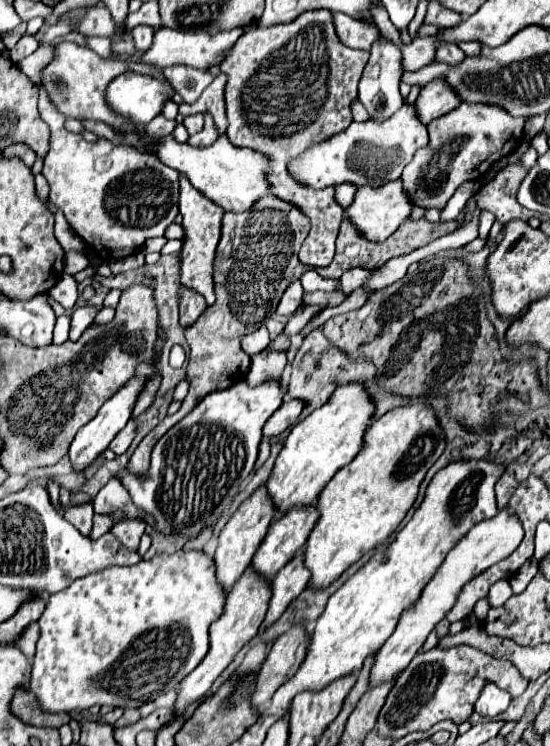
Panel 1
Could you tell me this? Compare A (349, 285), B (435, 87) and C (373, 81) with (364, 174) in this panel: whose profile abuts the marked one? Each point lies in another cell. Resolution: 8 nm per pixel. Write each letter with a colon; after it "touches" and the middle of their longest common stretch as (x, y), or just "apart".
A: apart
B: touches (419, 114)
C: touches (387, 118)

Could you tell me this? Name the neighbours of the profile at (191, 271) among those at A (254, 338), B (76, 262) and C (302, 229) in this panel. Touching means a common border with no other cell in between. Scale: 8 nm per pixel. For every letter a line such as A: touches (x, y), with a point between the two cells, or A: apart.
A: apart
B: apart
C: touches (213, 261)

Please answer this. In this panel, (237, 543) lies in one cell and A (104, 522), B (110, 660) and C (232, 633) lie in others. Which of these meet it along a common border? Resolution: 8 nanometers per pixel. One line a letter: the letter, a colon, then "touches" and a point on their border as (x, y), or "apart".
A: apart
B: touches (216, 577)
C: touches (239, 578)

